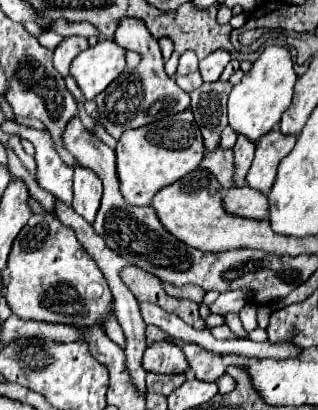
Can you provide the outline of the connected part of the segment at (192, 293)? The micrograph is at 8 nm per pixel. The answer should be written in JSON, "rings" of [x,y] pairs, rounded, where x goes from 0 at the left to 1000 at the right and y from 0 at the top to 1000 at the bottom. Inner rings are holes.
{"rings":[[[513,690],[513,700],[535,722],[569,729],[597,729],[626,744],[635,739],[645,717],[645,710],[632,700],[604,693],[575,700],[550,700],[531,690]]]}

